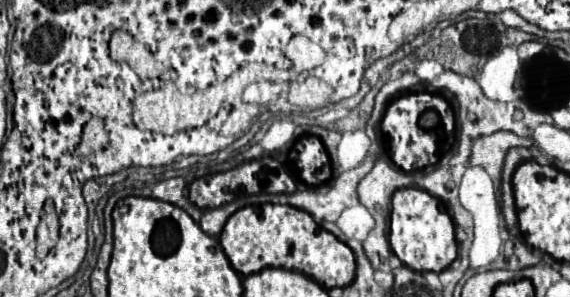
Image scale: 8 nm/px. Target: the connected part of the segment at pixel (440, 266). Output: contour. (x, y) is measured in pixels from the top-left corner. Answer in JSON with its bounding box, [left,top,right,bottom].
[390,187,458,273]

